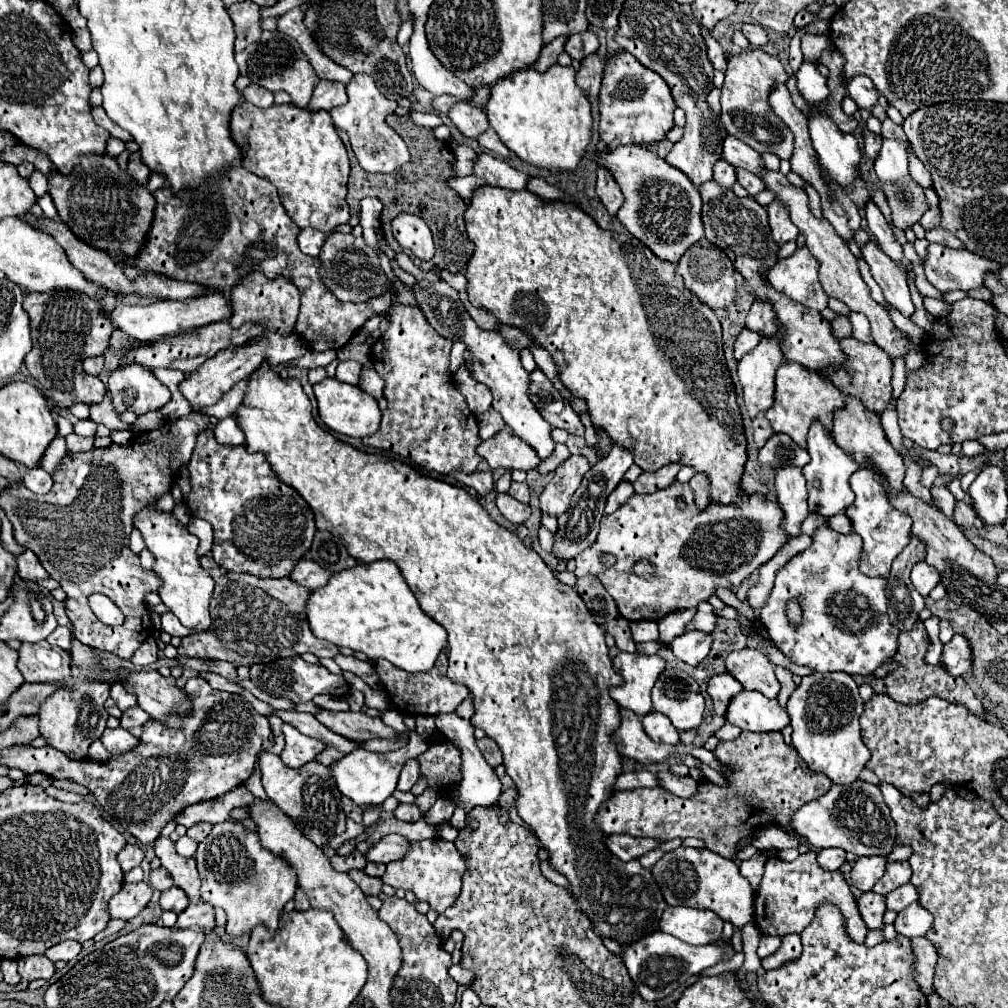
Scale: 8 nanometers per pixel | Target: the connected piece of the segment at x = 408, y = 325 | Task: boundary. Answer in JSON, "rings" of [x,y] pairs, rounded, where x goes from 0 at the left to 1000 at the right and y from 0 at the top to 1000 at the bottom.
{"rings":[[[391,304],[385,312],[385,327],[371,339],[369,343],[369,361],[377,375],[381,377],[381,395],[385,397],[385,405],[379,409],[379,421],[375,431],[359,435],[361,442],[369,442],[375,446],[387,446],[423,466],[431,466],[435,470],[446,470],[458,466],[462,470],[470,468],[474,458],[478,456],[472,450],[472,442],[478,438],[474,433],[472,413],[466,409],[460,393],[450,383],[448,373],[444,371],[444,353],[448,339],[438,335],[421,315],[413,304]]]}

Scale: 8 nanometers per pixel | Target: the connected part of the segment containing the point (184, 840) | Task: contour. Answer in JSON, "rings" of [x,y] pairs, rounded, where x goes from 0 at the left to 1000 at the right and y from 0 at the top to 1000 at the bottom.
{"rings":[[[181,829],[173,839],[175,839],[175,845],[179,849],[190,849],[194,845],[194,839],[192,839],[192,835],[188,835],[187,829]]]}

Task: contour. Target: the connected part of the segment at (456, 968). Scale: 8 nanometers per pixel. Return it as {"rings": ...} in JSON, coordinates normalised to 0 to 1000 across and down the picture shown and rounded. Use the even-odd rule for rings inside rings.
{"rings":[[[450,956],[450,958],[446,960],[446,968],[448,968],[454,976],[458,976],[458,978],[462,978],[462,980],[466,980],[468,974],[470,974],[470,966],[468,966],[466,962],[458,960],[456,956]]]}

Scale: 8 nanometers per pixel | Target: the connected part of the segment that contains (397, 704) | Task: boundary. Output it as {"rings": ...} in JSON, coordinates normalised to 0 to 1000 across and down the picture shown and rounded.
{"rings":[[[438,647],[433,655],[433,659],[429,661],[429,665],[425,667],[417,667],[417,669],[403,669],[395,663],[391,663],[387,657],[383,655],[373,655],[373,667],[377,671],[379,683],[385,690],[385,694],[391,698],[391,702],[401,710],[433,710],[433,708],[446,708],[452,704],[452,700],[466,688],[464,683],[460,679],[452,679],[442,671],[442,663],[444,663],[444,653]]]}

